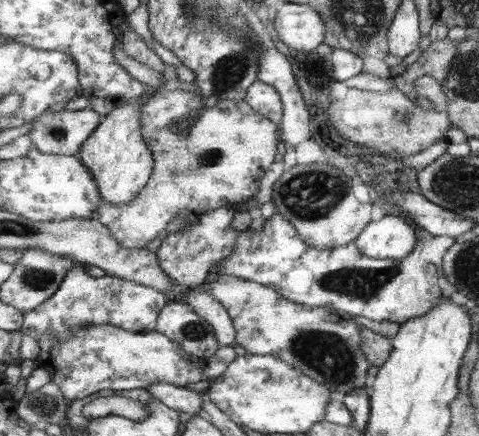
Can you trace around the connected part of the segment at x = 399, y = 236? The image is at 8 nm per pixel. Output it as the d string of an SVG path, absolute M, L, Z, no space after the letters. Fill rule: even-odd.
M386 214L382 219L372 221L355 242L366 256L402 260L416 248L418 235L408 220Z

